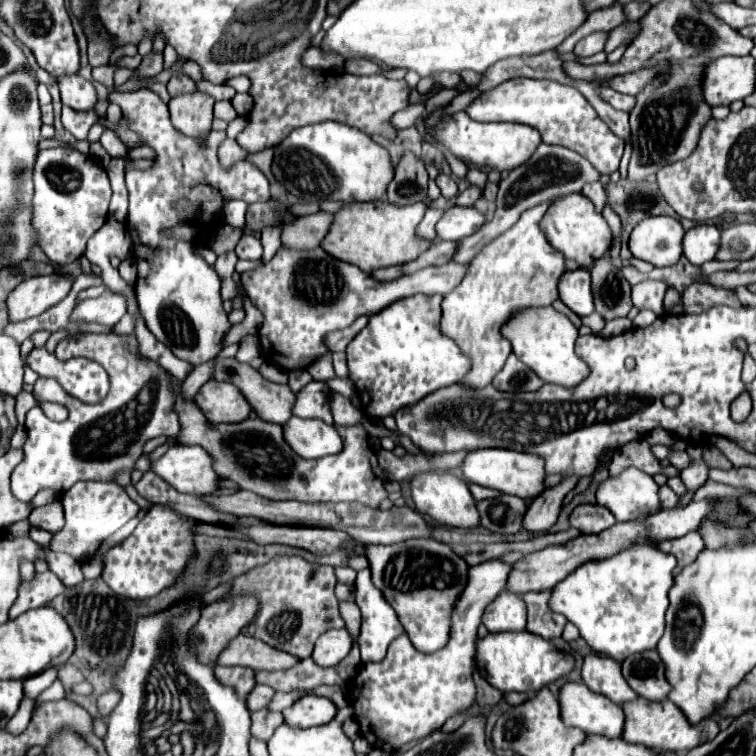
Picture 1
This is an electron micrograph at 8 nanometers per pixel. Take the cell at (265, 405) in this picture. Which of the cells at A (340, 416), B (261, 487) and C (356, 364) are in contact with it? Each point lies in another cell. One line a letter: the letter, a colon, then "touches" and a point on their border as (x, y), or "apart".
A: apart
B: touches (269, 421)
C: apart

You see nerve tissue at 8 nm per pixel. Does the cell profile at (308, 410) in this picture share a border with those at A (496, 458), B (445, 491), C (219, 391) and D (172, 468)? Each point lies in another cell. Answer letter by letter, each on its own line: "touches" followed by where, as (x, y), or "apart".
A: apart
B: apart
C: apart
D: apart

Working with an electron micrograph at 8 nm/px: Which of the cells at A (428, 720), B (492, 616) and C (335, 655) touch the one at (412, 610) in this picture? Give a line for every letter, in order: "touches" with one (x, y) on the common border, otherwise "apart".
A: touches (450, 623)
B: apart
C: apart

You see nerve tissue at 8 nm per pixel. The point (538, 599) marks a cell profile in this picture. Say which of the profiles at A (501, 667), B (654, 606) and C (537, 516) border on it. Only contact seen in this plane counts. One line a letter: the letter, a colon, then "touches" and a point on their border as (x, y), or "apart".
A: touches (538, 635)
B: touches (554, 611)
C: apart

